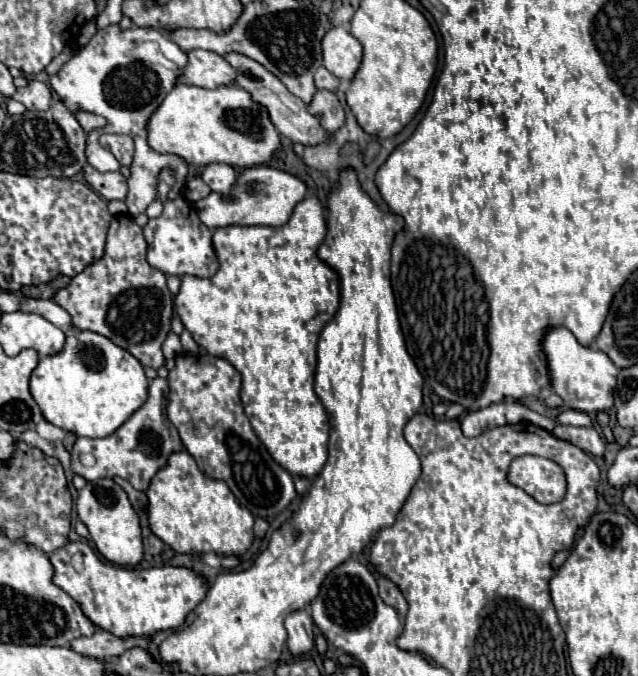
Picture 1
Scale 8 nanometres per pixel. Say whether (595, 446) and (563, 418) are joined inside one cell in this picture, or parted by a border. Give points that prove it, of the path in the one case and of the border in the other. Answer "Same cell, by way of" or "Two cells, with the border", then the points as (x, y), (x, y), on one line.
Two cells, with the border (562, 427), (568, 425), (578, 427), (596, 426)

